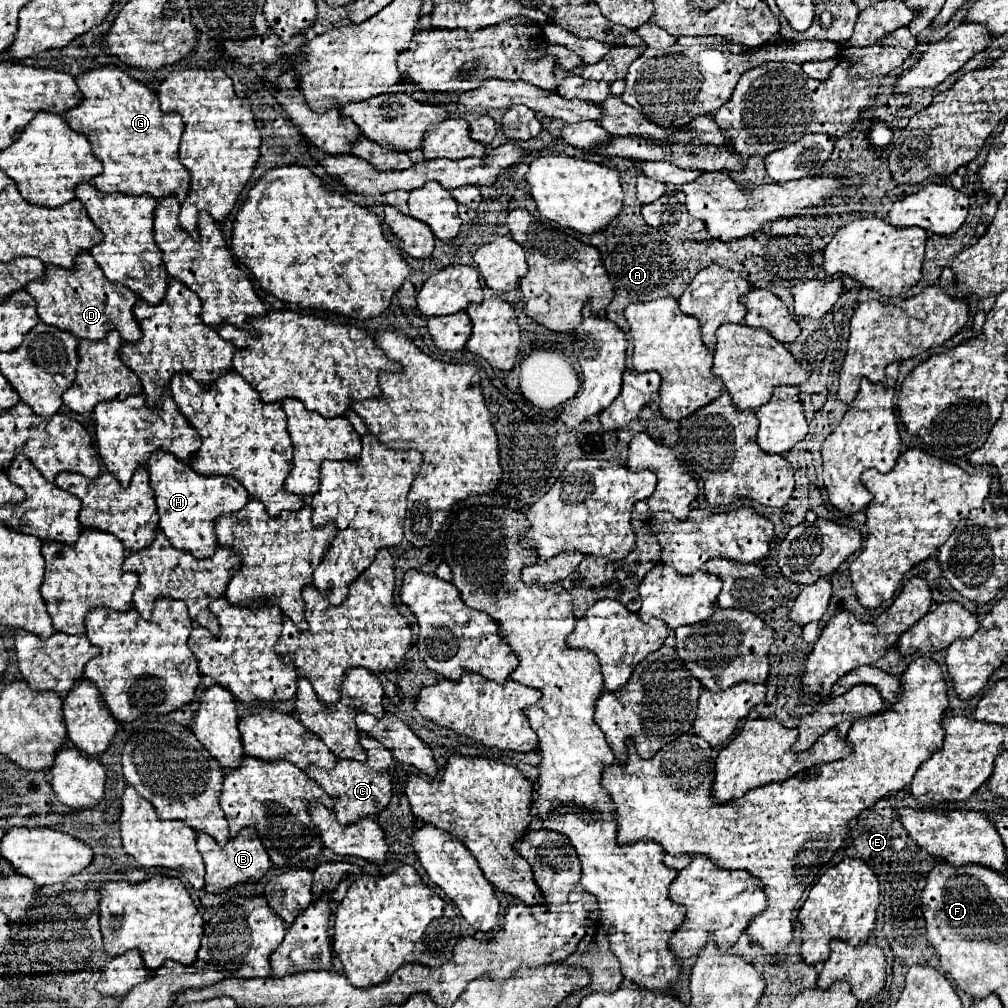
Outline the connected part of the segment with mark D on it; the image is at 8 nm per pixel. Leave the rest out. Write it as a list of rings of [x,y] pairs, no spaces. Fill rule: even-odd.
[[[80,251],[76,255],[72,269],[46,265],[40,281],[28,283],[26,291],[36,299],[38,315],[44,323],[70,331],[80,339],[96,341],[102,339],[110,329],[118,329],[124,341],[136,341],[142,335],[132,313],[132,307],[138,299],[136,293],[132,293],[132,289],[124,289],[124,285],[112,285],[112,281],[100,273],[100,267],[88,251]]]

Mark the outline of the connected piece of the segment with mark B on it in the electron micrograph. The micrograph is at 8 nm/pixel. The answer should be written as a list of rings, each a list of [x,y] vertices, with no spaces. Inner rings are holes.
[[[244,827],[236,837],[228,839],[228,843],[224,847],[220,847],[208,833],[198,833],[196,847],[204,859],[204,865],[206,865],[204,889],[208,893],[220,893],[240,881],[258,881],[272,867],[270,857],[266,853],[264,845],[260,843],[256,829],[252,829],[252,827]]]

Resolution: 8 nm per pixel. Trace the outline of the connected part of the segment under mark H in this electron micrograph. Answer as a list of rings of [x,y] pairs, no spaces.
[[[156,451],[148,459],[148,473],[150,473],[150,487],[156,493],[156,507],[160,515],[158,527],[164,531],[172,547],[190,551],[194,557],[204,559],[210,557],[214,547],[218,545],[214,533],[214,519],[226,513],[240,511],[248,501],[248,491],[240,481],[234,477],[204,477],[192,471],[186,463],[170,453]]]

